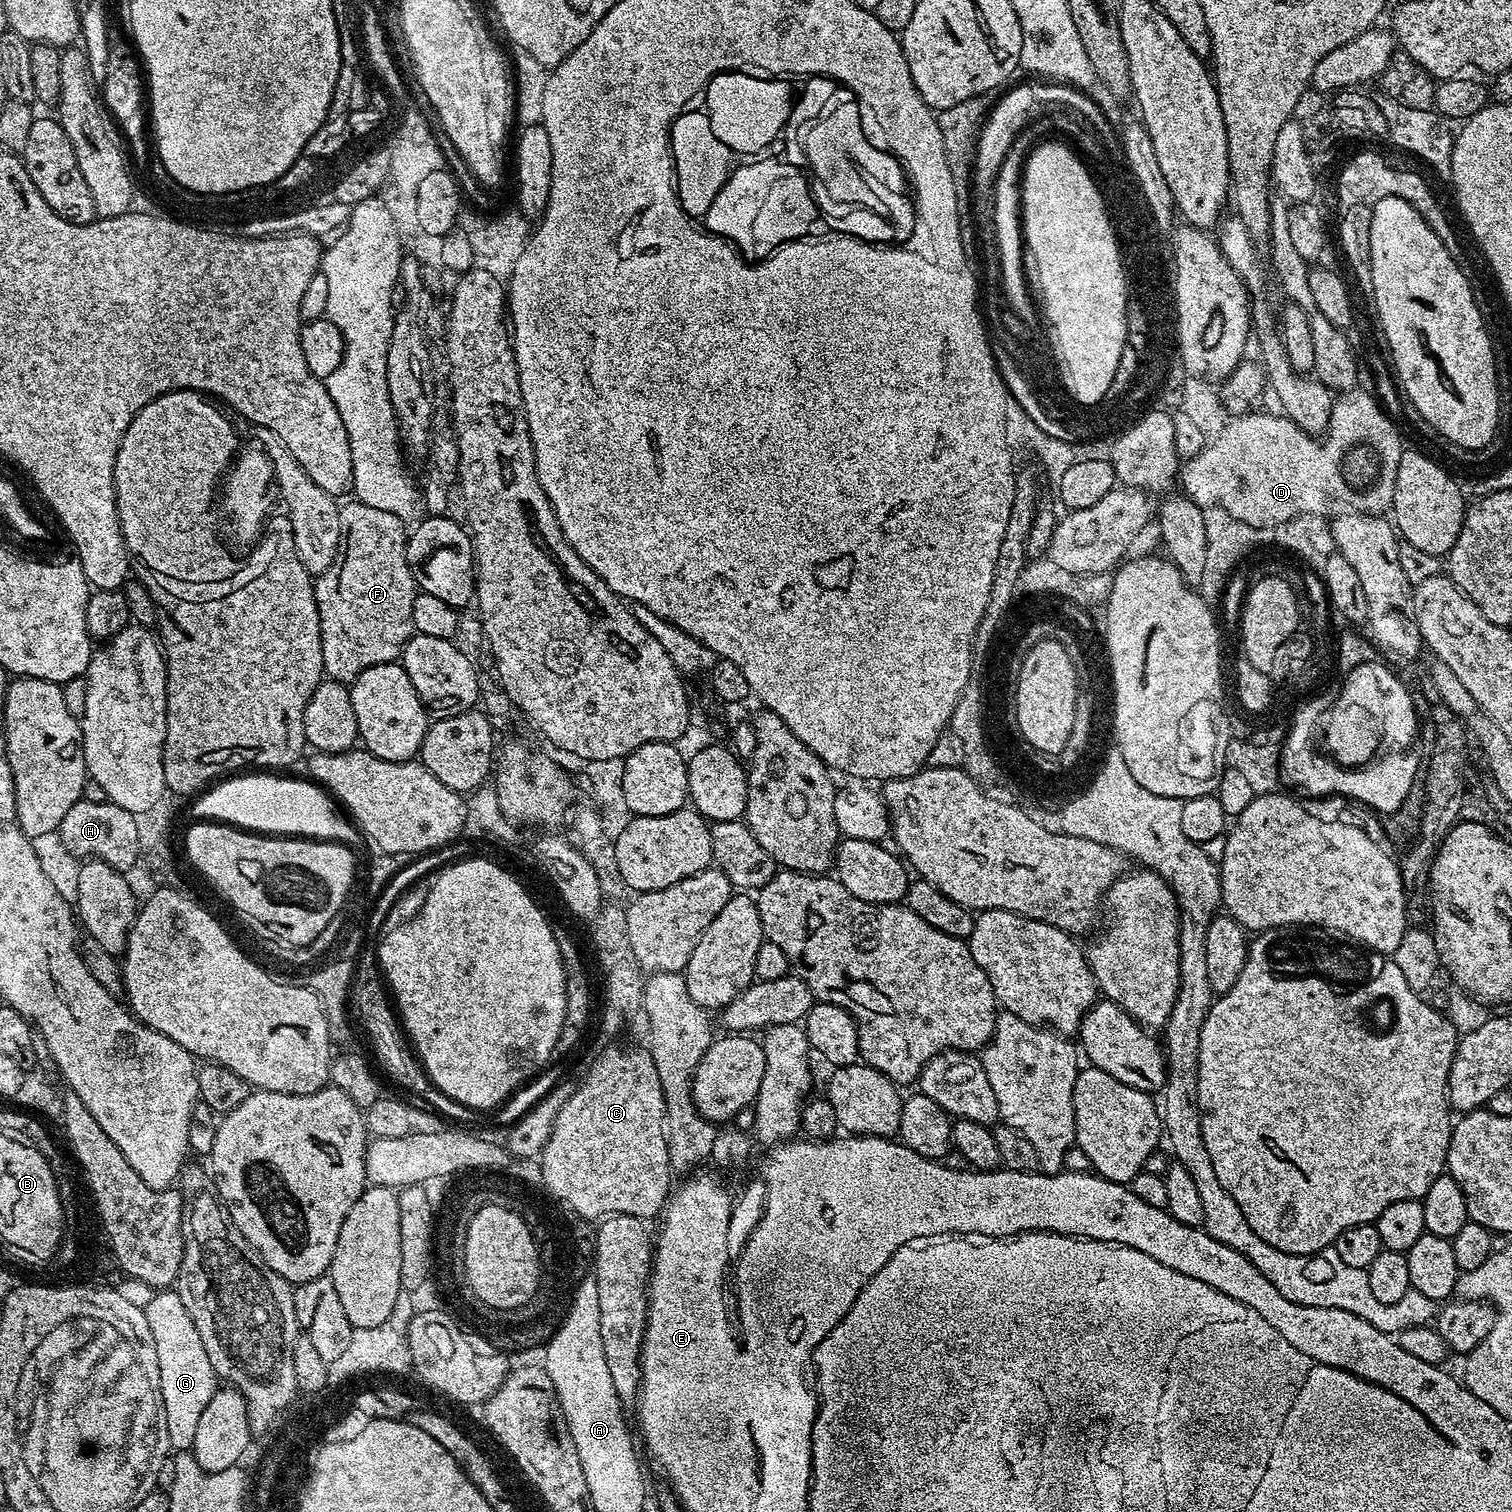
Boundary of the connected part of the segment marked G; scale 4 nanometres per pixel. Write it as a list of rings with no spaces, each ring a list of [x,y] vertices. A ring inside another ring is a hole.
[[[160,1290],[153,1296],[156,1297],[148,1305],[143,1305],[142,1315],[148,1325],[149,1336],[154,1338],[154,1350],[158,1350],[158,1374],[162,1382],[168,1443],[173,1449],[188,1450],[194,1442],[202,1410],[206,1410],[206,1402],[214,1398],[218,1377],[214,1366],[210,1366],[202,1338],[198,1338],[194,1318],[190,1318],[190,1314],[186,1314],[186,1306],[182,1306],[182,1298],[178,1298],[174,1290]]]

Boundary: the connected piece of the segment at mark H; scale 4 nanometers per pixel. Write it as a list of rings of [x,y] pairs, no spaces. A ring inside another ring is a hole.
[[[81,798],[77,804],[70,806],[66,818],[62,818],[58,837],[60,836],[65,850],[72,856],[101,860],[111,868],[125,870],[136,866],[141,859],[139,856],[142,855],[135,818],[136,814],[108,800],[90,802]]]

